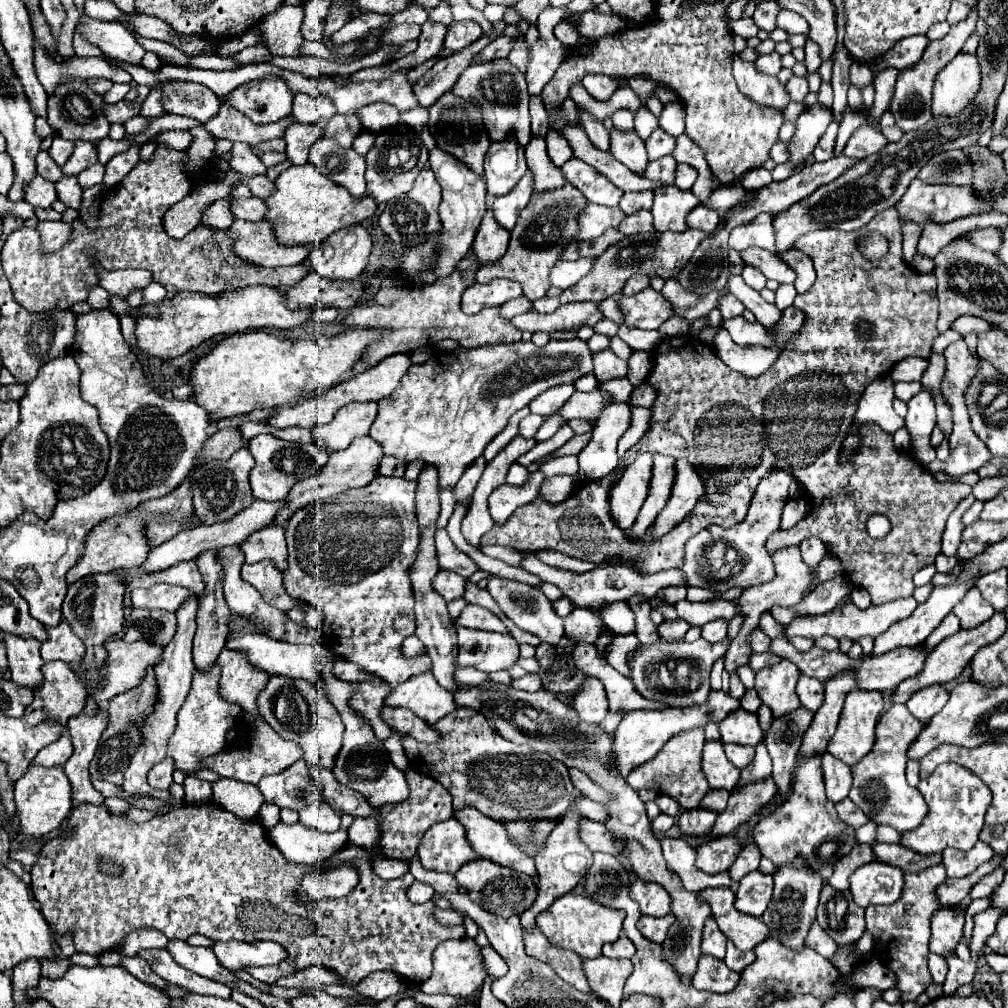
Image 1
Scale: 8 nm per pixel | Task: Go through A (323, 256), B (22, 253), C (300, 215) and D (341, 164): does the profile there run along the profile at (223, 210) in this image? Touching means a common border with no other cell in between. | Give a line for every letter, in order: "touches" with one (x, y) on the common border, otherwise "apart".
A: apart
B: touches (213, 227)
C: apart
D: apart

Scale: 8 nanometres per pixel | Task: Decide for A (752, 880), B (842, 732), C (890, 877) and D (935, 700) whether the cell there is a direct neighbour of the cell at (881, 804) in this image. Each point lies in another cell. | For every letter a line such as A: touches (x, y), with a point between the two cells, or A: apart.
A: apart
B: touches (874, 735)
C: apart
D: touches (913, 715)

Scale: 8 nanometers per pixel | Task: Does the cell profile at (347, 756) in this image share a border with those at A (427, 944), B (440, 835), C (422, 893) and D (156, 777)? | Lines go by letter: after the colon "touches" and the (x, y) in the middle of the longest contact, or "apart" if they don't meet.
A: touches (404, 798)
B: apart
C: apart
D: apart

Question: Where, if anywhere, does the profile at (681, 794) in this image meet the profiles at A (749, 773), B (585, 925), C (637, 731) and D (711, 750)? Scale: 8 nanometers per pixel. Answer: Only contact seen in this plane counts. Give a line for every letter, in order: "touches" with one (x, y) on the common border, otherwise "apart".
A: apart
B: apart
C: touches (662, 747)
D: touches (702, 768)

